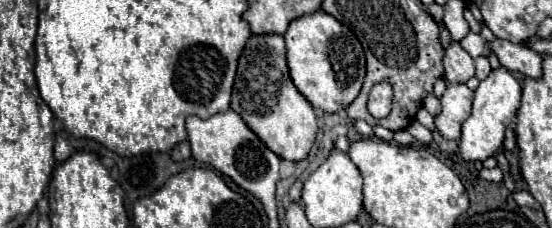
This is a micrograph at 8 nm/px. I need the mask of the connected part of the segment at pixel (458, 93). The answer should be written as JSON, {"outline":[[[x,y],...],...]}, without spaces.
{"outline":[[[448,85],[442,95],[442,111],[434,115],[434,125],[444,139],[458,141],[460,139],[460,125],[468,119],[472,107],[474,91],[466,85]]]}

